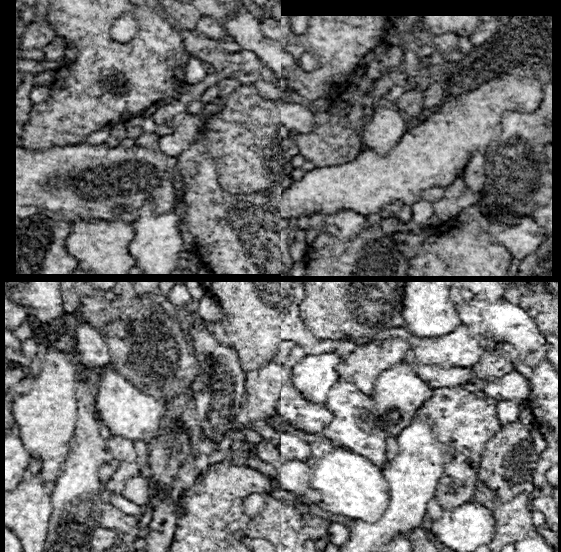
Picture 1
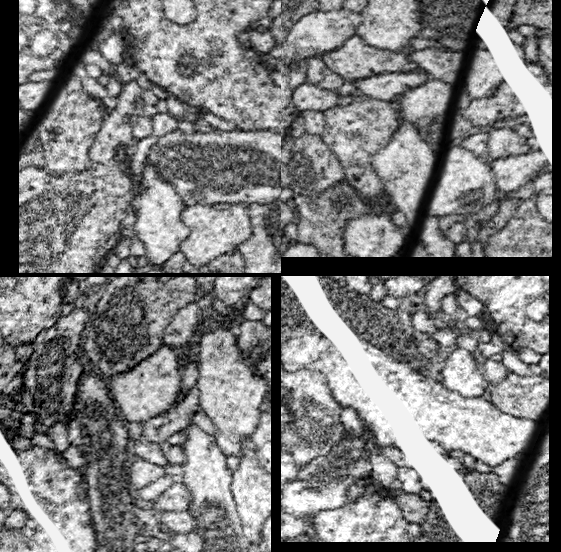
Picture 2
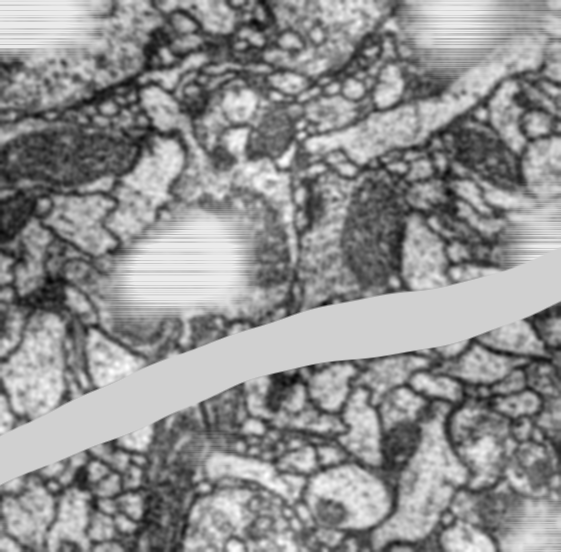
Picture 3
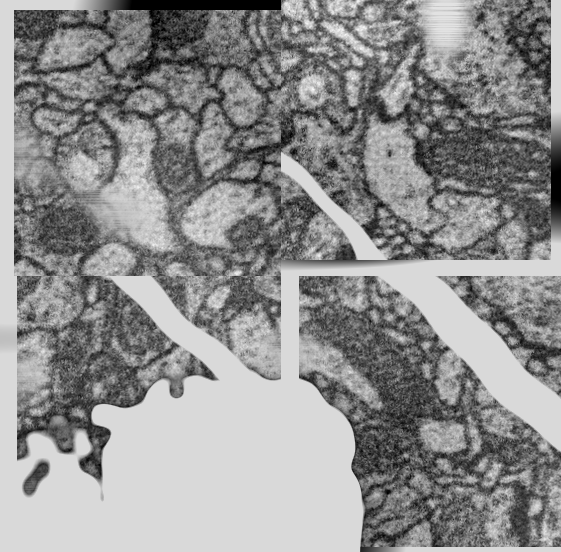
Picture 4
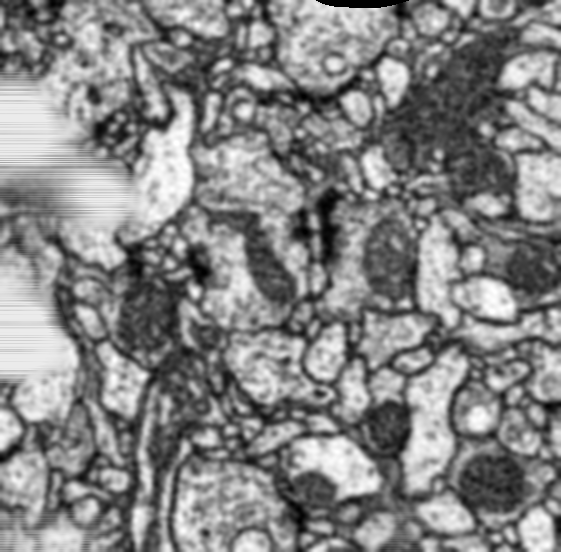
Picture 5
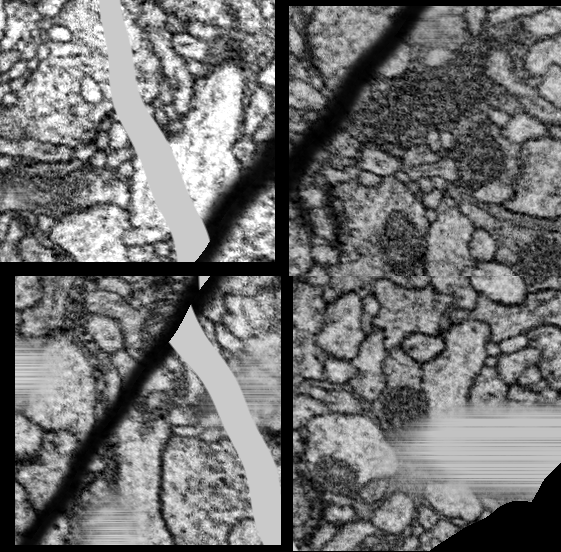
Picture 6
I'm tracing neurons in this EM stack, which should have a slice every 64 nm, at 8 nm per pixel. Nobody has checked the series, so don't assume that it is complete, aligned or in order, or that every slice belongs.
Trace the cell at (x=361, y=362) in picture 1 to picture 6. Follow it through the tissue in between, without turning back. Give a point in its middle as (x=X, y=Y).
(x=402, y=311)

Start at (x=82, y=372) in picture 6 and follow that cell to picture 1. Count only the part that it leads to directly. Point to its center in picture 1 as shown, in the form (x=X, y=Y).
(x=47, y=417)

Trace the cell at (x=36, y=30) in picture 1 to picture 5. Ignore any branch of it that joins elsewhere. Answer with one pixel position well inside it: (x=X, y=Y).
(x=14, y=64)

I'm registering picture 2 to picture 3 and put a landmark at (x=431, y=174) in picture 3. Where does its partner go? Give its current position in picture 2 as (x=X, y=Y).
(x=399, y=483)

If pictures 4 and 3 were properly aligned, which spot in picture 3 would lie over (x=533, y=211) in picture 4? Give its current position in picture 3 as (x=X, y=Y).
(x=16, y=210)

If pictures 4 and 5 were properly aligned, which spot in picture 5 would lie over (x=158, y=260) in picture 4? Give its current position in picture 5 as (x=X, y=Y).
(x=405, y=515)

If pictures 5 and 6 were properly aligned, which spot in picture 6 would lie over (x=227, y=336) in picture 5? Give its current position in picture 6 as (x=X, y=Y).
(x=229, y=303)

